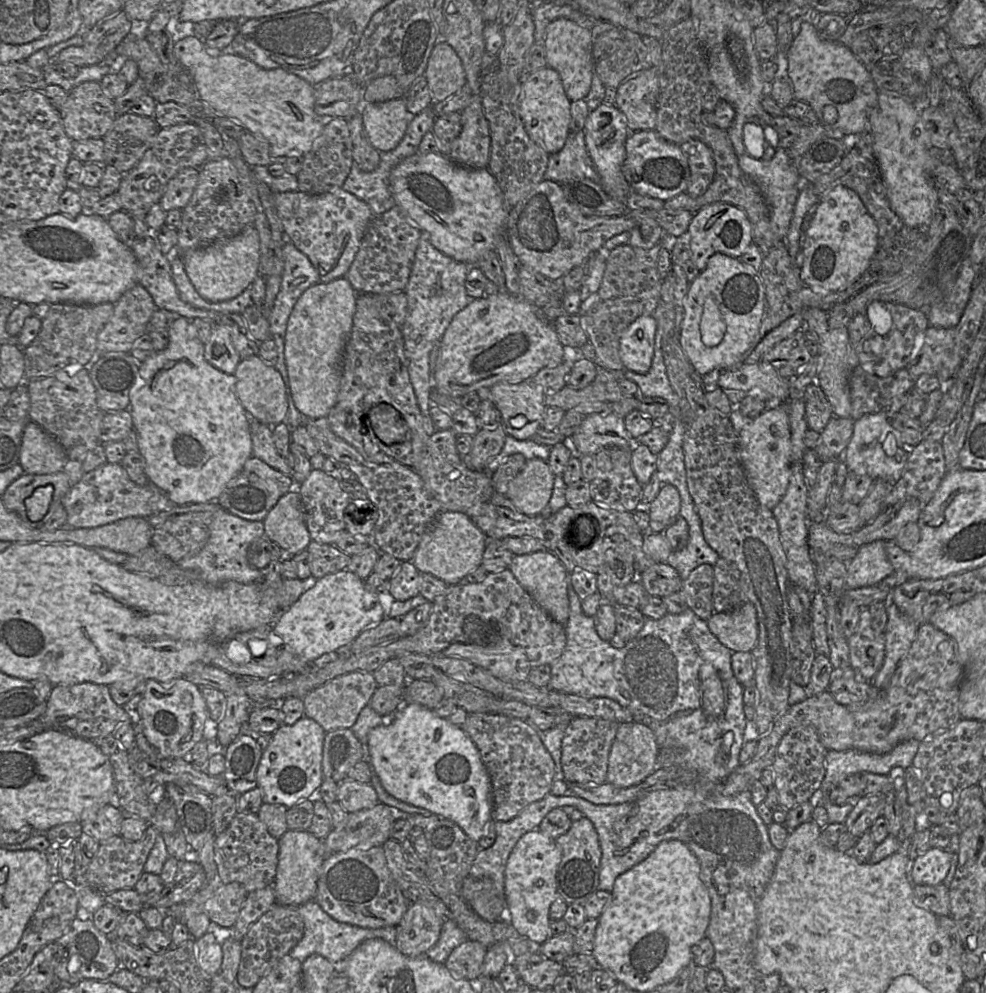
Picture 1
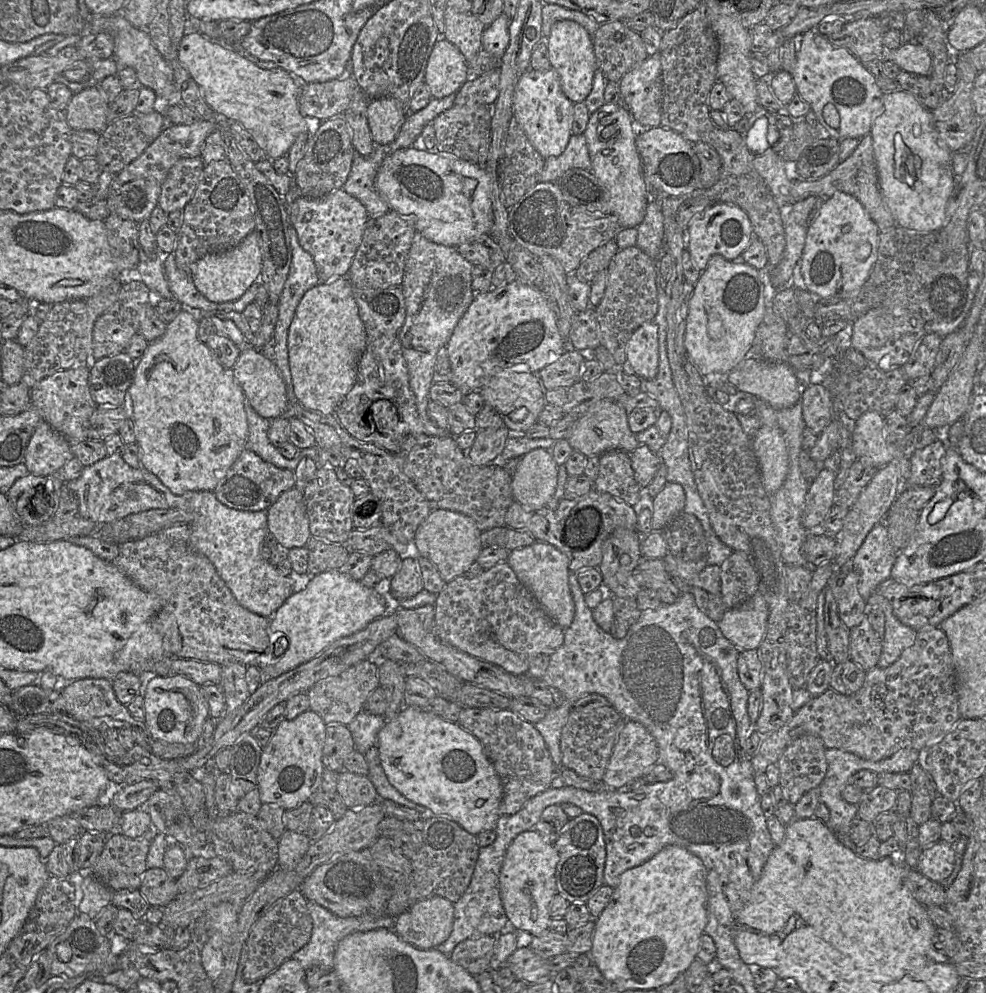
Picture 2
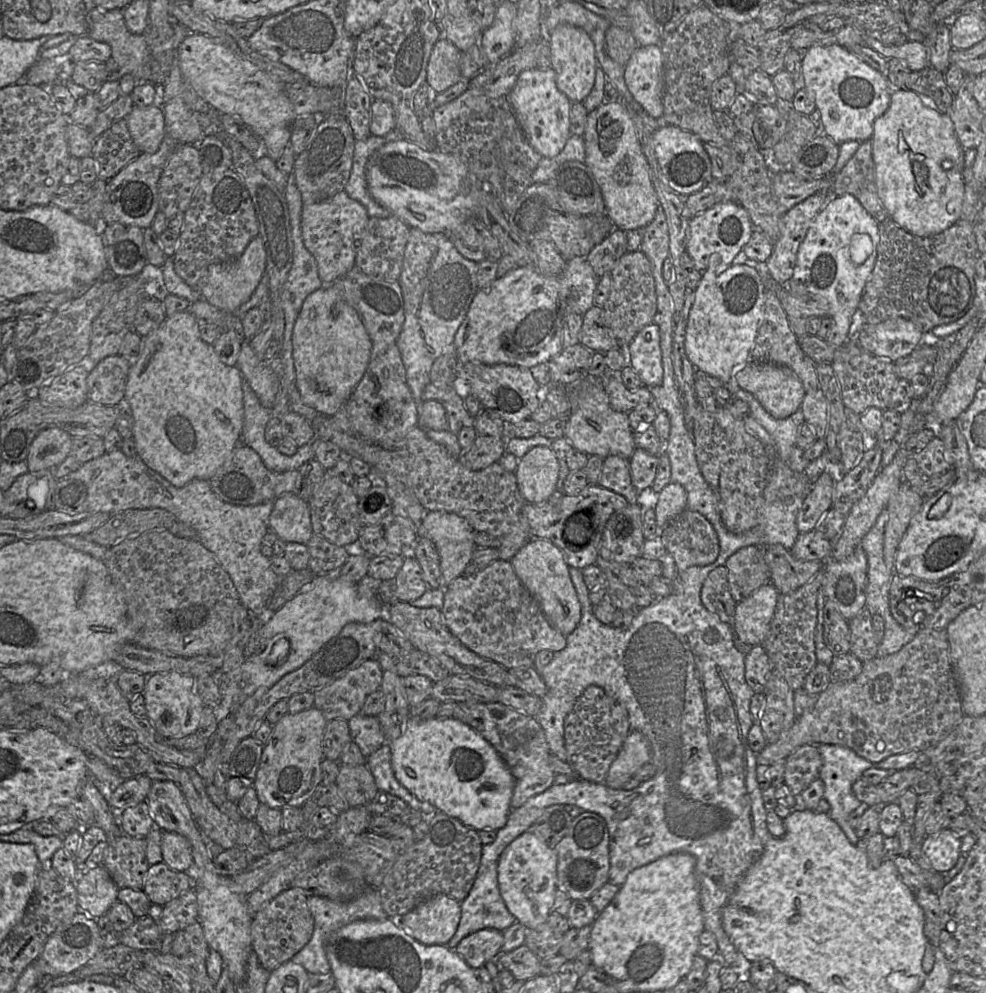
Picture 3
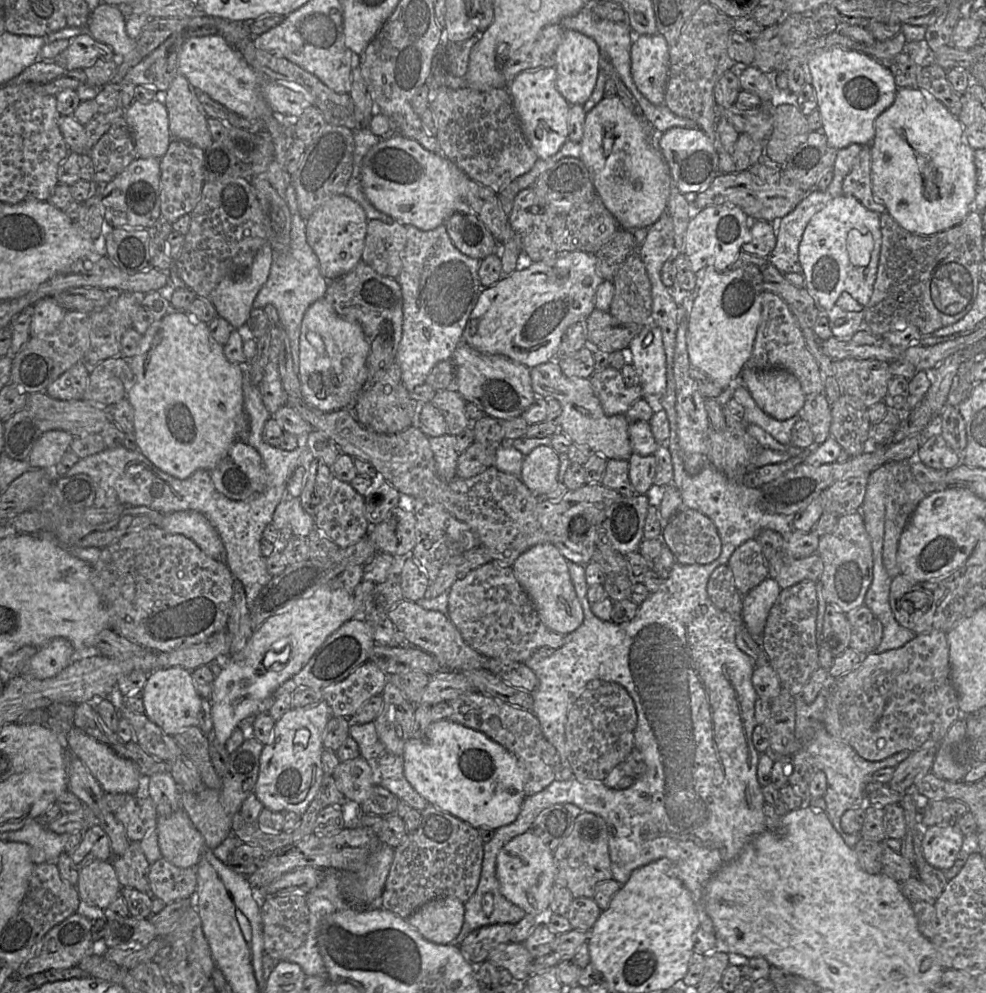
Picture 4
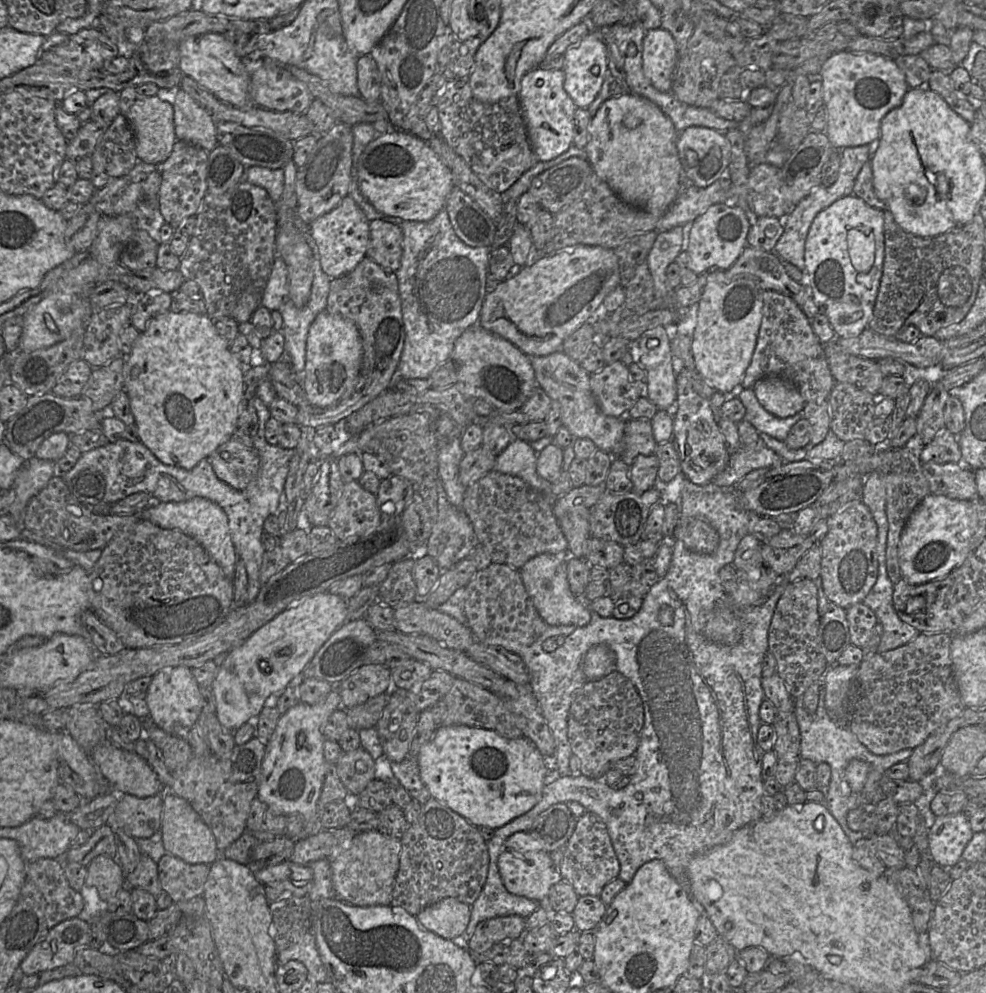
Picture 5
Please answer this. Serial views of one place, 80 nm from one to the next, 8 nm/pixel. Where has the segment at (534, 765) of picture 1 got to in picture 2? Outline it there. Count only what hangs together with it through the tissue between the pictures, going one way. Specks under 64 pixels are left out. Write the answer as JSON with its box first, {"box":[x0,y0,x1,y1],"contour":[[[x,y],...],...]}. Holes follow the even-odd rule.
{"box":[458,707,556,816],"contour":[[[472,707],[462,708],[458,724],[480,742],[501,781],[500,816],[517,813],[528,800],[551,787],[556,768],[534,724],[525,721],[511,709],[494,710]]]}

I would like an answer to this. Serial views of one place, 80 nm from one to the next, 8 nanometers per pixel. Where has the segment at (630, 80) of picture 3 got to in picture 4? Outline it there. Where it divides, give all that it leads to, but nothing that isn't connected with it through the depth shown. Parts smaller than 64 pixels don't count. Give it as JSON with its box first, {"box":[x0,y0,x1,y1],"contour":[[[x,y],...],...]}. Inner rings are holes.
{"box":[631,34,670,105],"contour":[[[660,34],[635,35],[631,74],[641,94],[653,105],[665,104],[670,45]]]}

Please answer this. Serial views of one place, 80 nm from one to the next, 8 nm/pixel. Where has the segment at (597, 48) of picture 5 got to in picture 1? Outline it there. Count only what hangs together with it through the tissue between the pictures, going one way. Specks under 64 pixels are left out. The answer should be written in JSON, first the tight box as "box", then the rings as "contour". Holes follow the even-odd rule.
{"box":[543,19,593,102],"contour":[[[556,19],[546,27],[543,45],[547,65],[559,73],[565,94],[569,100],[572,102],[584,99],[589,93],[593,74],[590,28],[578,25],[569,19]]]}

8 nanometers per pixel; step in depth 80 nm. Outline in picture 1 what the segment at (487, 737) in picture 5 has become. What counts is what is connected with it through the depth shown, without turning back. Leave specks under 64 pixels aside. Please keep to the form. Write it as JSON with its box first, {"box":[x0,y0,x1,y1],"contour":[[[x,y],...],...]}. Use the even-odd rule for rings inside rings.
{"box":[366,702,492,842],"contour":[[[405,702],[391,717],[387,719],[384,724],[369,731],[366,747],[369,755],[369,764],[372,771],[380,779],[381,785],[385,791],[397,800],[415,807],[424,808],[440,818],[453,821],[470,839],[475,842],[478,842],[482,838],[488,824],[492,824],[491,782],[486,768],[481,760],[479,751],[462,728],[452,724],[447,718],[437,716],[433,710],[427,709],[420,704]]]}

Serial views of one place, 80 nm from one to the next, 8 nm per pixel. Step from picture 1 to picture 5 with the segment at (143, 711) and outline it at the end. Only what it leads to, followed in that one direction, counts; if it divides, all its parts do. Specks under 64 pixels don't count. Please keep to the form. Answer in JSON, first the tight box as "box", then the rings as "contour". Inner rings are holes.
{"box":[146,666,202,734],"contour":[[[185,666],[164,667],[152,676],[146,690],[146,701],[150,718],[169,734],[175,725],[193,726],[201,713],[202,700],[199,685],[192,675],[191,668]]]}

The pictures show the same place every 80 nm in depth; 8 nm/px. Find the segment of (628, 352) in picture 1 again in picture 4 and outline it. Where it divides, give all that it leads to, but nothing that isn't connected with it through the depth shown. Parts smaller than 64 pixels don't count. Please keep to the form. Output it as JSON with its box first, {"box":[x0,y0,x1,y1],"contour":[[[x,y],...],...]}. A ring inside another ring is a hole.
{"box":[629,322,667,412],"contour":[[[650,322],[643,326],[640,333],[638,333],[630,342],[629,350],[631,351],[631,365],[635,368],[640,378],[640,386],[643,389],[645,400],[651,405],[653,412],[662,410],[658,399],[665,393],[667,386],[666,375],[666,354],[663,345],[663,335],[660,327]],[[648,334],[652,334],[653,341],[648,346],[644,346],[643,341]]]}

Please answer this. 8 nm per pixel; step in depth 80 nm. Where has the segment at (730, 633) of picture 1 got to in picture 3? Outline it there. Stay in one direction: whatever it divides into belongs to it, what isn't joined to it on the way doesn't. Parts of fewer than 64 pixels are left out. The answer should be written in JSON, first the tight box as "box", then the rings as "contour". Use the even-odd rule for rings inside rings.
{"box":[733,581,779,647],"contour":[[[769,581],[737,603],[733,632],[739,640],[752,647],[762,644],[769,633],[779,595]]]}

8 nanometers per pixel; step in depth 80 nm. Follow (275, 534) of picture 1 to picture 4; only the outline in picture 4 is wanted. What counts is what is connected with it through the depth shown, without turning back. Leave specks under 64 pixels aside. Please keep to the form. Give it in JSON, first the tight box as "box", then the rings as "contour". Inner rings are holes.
{"box":[272,496,315,538],"contour":[[[285,496],[277,505],[272,523],[280,530],[290,525],[294,536],[307,538],[315,528],[314,518],[302,507],[299,498]]]}

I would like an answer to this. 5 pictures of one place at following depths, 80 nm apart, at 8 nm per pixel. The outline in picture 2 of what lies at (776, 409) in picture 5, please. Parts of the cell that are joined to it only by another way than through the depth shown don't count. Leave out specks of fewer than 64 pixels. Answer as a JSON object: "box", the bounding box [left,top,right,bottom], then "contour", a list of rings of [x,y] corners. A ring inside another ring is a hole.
{"box":[726,357,803,409],"contour":[[[746,357],[726,379],[739,391],[758,397],[775,409],[789,408],[801,401],[803,387],[785,362]]]}

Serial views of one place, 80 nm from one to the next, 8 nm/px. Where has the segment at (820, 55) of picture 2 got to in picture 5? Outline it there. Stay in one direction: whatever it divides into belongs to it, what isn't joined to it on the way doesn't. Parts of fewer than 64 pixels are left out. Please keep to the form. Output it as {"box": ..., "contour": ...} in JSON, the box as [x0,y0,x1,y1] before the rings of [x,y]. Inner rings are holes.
{"box":[819,50,910,150],"contour":[[[844,50],[832,54],[823,63],[819,79],[827,113],[827,124],[822,133],[835,150],[868,145],[878,139],[881,119],[900,105],[910,89],[895,60],[870,52],[853,53]]]}

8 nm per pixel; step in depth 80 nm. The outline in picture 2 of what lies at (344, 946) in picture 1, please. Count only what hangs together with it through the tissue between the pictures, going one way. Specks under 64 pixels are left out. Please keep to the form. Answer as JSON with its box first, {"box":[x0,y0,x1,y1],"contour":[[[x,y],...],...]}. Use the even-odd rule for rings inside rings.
{"box":[292,900,396,972],"contour":[[[307,900],[307,909],[313,921],[311,938],[305,946],[292,956],[292,959],[297,960],[305,971],[311,968],[319,968],[324,972],[334,970],[336,947],[347,935],[354,932],[367,932],[382,928],[394,930],[396,924],[396,917],[387,913],[382,915],[365,914],[358,917],[339,917],[312,900]]]}

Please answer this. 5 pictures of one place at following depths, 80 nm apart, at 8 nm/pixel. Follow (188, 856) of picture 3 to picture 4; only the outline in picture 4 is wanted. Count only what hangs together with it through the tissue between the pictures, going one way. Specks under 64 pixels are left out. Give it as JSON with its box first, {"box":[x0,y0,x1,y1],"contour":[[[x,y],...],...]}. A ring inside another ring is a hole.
{"box":[156,808,206,868],"contour":[[[183,808],[176,810],[169,816],[158,817],[156,828],[158,831],[158,844],[163,858],[180,868],[197,868],[197,863],[206,844],[202,834],[194,826]]]}

